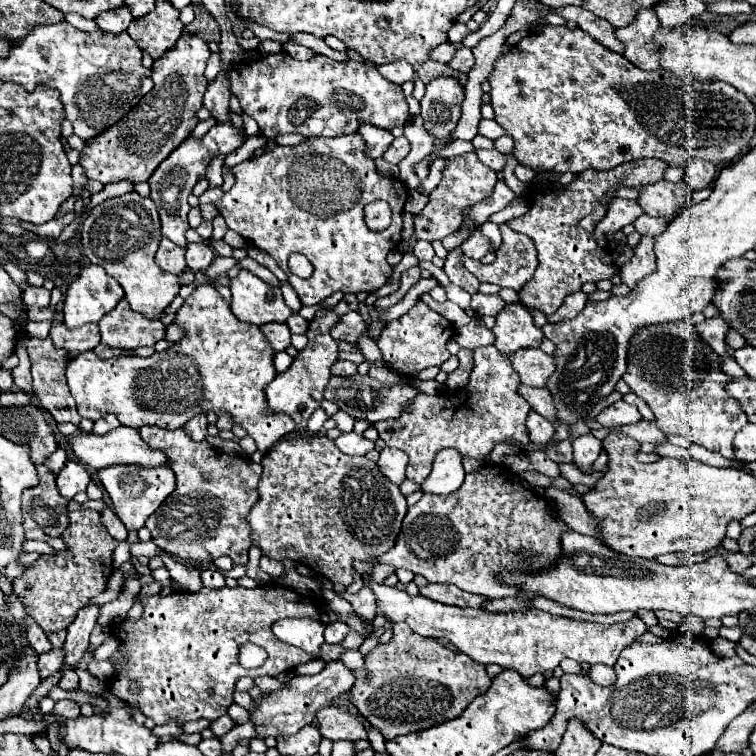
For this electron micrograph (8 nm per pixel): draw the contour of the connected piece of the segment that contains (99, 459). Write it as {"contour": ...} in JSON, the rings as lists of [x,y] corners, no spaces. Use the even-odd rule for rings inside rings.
{"contour":[[[119,426],[111,432],[107,432],[105,436],[97,436],[93,432],[75,432],[69,438],[69,446],[73,450],[73,454],[85,462],[87,466],[101,470],[107,466],[117,466],[117,464],[137,464],[137,466],[147,466],[147,468],[155,468],[155,466],[167,466],[167,456],[159,454],[159,450],[151,450],[151,446],[143,444],[143,438],[139,438],[139,430],[135,428],[127,428],[127,426]]]}

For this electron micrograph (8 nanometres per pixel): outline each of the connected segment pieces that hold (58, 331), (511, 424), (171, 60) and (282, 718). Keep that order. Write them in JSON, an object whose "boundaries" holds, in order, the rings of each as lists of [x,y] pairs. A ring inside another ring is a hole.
{"boundaries":[[[[57,324],[51,328],[49,336],[57,348],[63,348],[69,354],[69,358],[75,358],[77,354],[87,350],[93,350],[99,344],[97,324],[87,324],[75,330],[69,330],[63,324]]],[[[485,346],[473,352],[473,370],[465,388],[433,396],[417,394],[399,418],[375,422],[373,426],[387,446],[395,446],[409,456],[407,478],[421,484],[441,448],[457,448],[463,458],[483,460],[497,444],[509,442],[521,452],[521,446],[531,442],[525,426],[531,406],[517,394],[517,384],[519,376],[511,370],[509,358],[499,354],[495,346]]],[[[185,32],[179,42],[159,60],[153,62],[151,68],[151,78],[155,82],[151,94],[147,94],[139,106],[135,106],[135,110],[131,110],[131,114],[123,116],[115,126],[111,126],[109,130],[105,130],[105,134],[95,136],[93,140],[87,142],[87,146],[81,152],[79,164],[85,168],[87,178],[99,180],[101,184],[109,184],[109,182],[117,182],[117,180],[131,180],[131,182],[143,182],[149,180],[149,176],[153,174],[153,170],[167,158],[167,154],[171,154],[197,126],[199,118],[197,118],[197,110],[203,108],[203,94],[209,86],[207,78],[205,78],[205,64],[209,58],[209,46],[203,38],[199,38],[197,34],[189,34]]],[[[341,660],[329,662],[319,674],[315,676],[293,676],[283,690],[265,694],[263,700],[257,700],[257,710],[251,712],[251,722],[257,726],[257,738],[265,736],[281,736],[281,734],[295,734],[303,726],[315,722],[315,714],[327,706],[331,706],[333,698],[341,692],[349,692],[355,684],[355,672],[347,668]]]]}

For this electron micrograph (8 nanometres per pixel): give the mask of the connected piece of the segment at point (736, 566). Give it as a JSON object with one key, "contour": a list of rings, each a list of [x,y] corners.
{"contour":[[[723,546],[715,548],[713,554],[721,554],[721,556],[729,562],[729,568],[731,568],[733,572],[745,572],[745,570],[751,566],[751,562],[749,562],[741,552],[739,552],[739,554],[729,554]]]}

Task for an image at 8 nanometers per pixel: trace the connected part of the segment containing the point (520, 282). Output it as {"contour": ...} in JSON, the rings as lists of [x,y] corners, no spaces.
{"contour":[[[501,224],[501,234],[505,240],[497,252],[495,262],[481,264],[469,262],[463,258],[463,266],[479,278],[479,282],[493,282],[499,286],[507,286],[513,290],[521,290],[537,270],[537,250],[533,240],[527,234],[519,234],[511,230],[507,224]]]}

